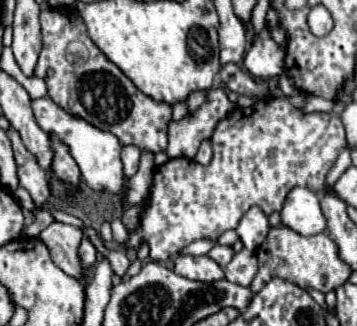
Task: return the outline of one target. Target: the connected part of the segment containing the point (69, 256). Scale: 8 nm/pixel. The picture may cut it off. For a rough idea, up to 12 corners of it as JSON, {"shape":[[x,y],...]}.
{"shape":[[53,221],[39,239],[53,263],[75,279],[85,279],[77,257],[83,231]]}

